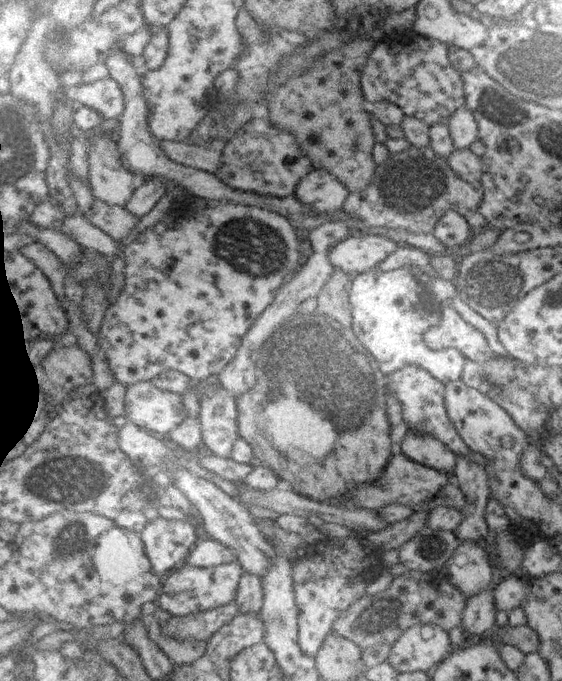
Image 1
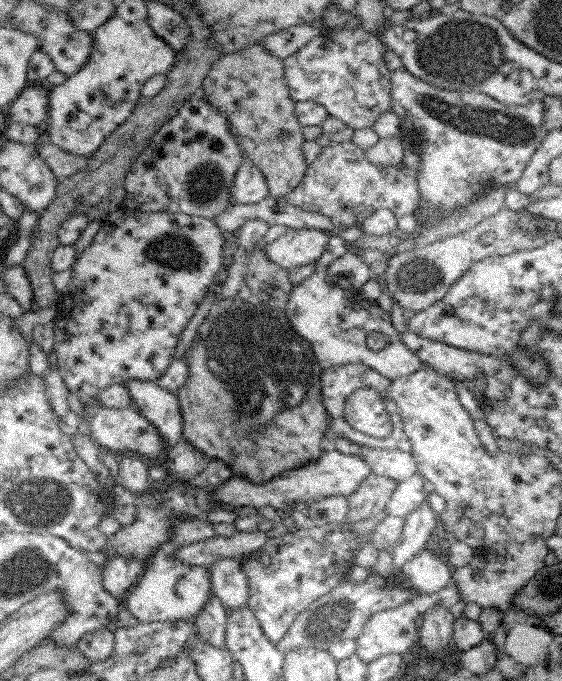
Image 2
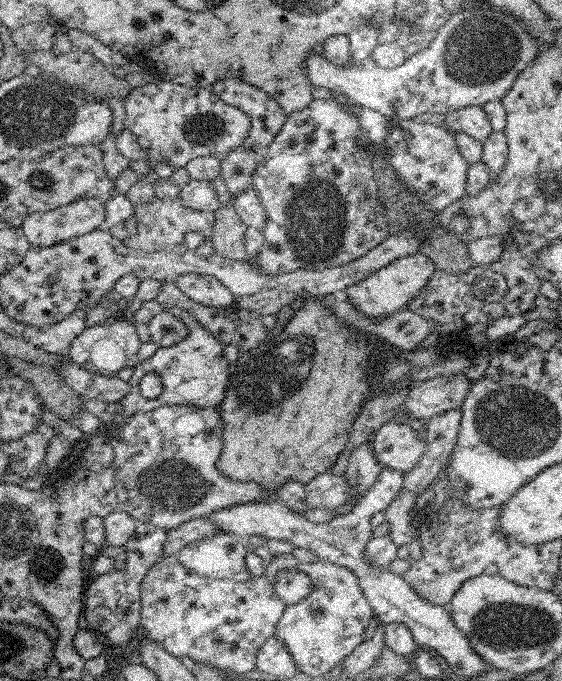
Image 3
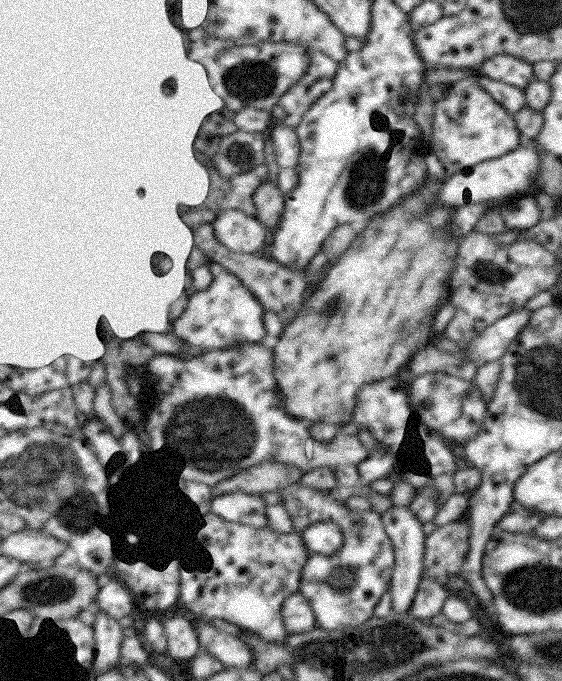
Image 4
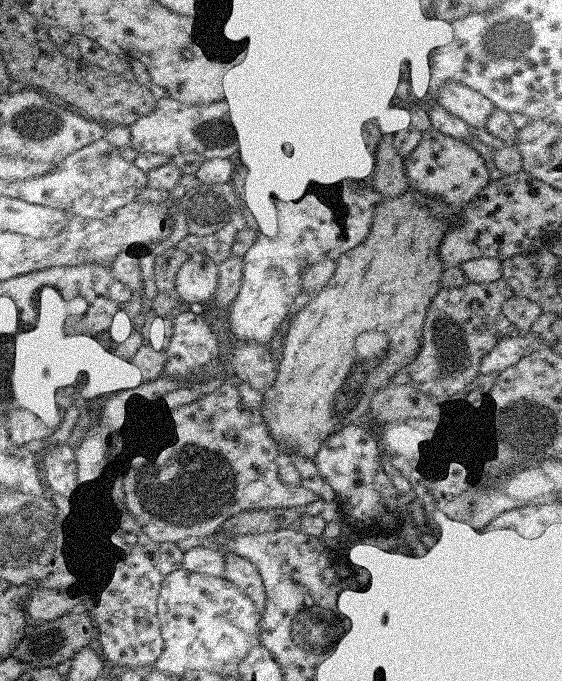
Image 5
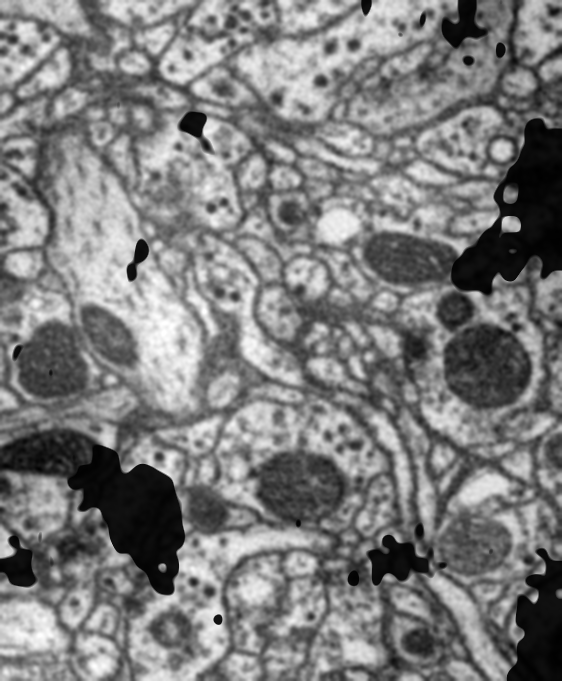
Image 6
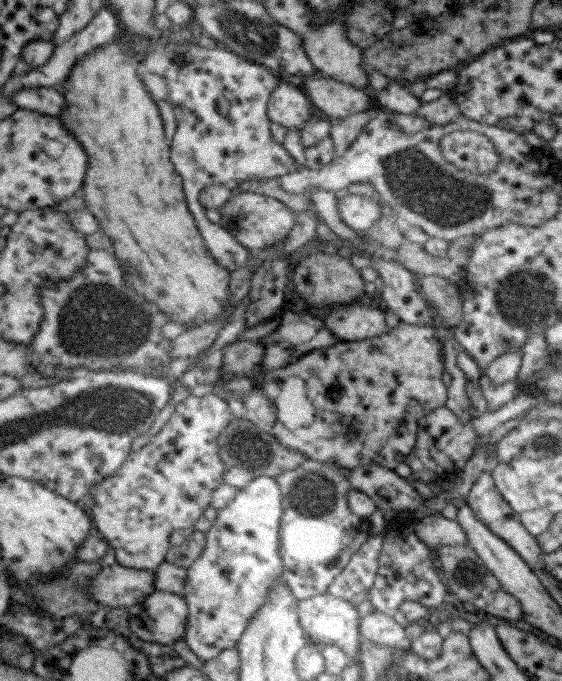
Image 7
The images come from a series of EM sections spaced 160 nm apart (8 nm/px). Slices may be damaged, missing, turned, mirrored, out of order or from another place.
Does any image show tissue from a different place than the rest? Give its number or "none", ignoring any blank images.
none

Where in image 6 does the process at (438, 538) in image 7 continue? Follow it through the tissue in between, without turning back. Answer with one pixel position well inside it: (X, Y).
(405, 601)

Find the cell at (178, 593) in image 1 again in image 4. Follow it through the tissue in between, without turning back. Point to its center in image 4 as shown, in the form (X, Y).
(342, 589)

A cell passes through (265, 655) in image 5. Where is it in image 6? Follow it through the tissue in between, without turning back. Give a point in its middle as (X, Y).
(245, 672)

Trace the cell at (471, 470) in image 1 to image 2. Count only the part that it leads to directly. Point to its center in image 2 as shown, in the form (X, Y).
(419, 526)

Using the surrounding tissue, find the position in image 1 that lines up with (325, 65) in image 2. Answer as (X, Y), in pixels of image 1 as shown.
(408, 71)

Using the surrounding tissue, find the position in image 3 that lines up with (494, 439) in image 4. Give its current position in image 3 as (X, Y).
(456, 481)

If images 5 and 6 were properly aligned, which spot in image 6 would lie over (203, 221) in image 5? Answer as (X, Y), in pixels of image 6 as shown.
(293, 224)

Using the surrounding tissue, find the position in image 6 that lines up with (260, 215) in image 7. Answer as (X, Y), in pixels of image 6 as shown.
(224, 268)

